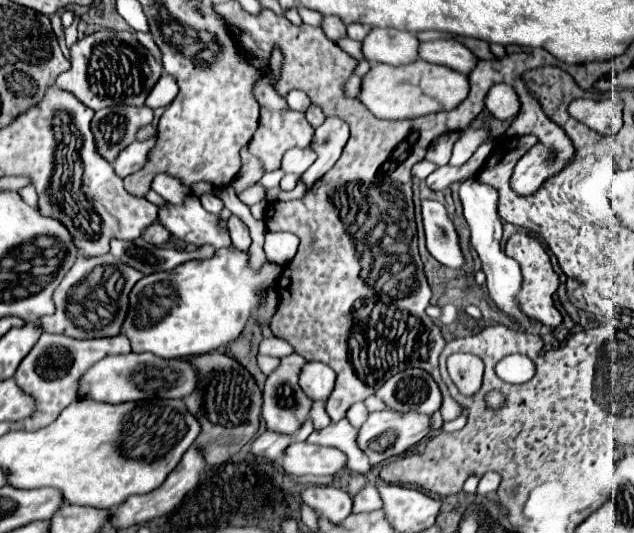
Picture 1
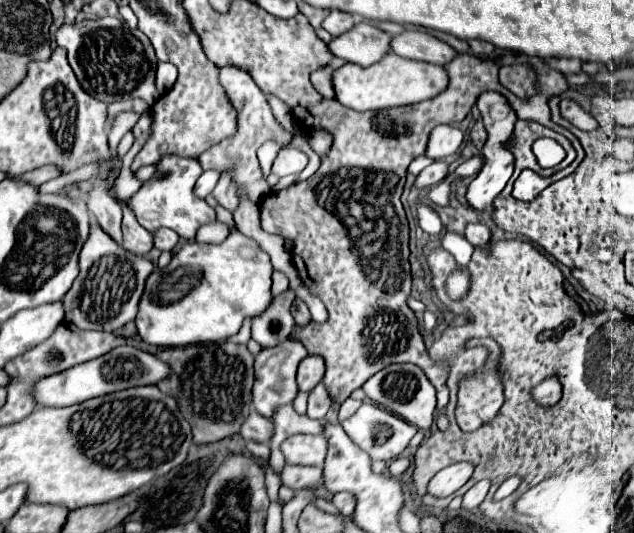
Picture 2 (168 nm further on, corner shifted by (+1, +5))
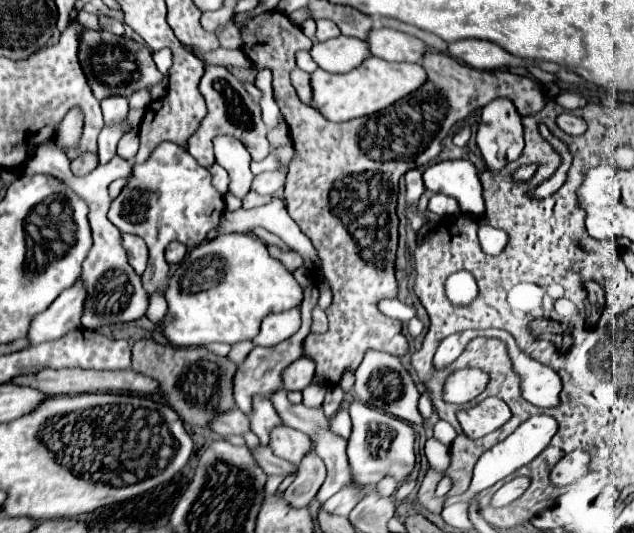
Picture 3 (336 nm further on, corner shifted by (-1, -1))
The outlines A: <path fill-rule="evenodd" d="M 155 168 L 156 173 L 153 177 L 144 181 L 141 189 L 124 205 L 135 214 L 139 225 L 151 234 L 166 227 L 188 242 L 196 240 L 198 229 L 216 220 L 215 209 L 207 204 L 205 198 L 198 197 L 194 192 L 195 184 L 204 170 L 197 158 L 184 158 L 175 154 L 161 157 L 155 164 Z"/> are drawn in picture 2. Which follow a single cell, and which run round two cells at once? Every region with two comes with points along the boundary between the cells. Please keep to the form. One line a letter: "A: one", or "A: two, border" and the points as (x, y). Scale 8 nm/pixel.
A: one

